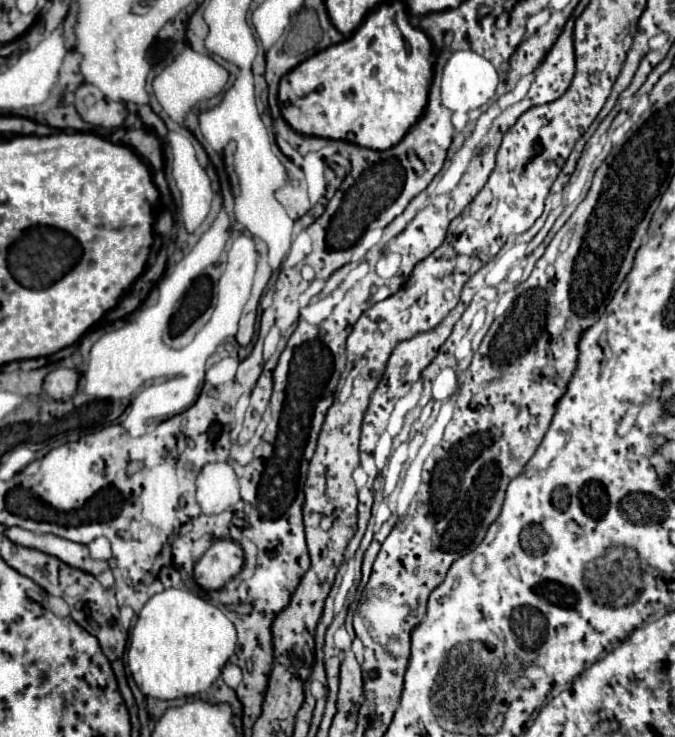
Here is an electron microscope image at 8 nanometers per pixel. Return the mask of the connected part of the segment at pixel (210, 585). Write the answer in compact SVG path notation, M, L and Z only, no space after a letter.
M230 540L214 542L194 566L194 580L202 590L220 590L228 580L240 574L244 550Z

